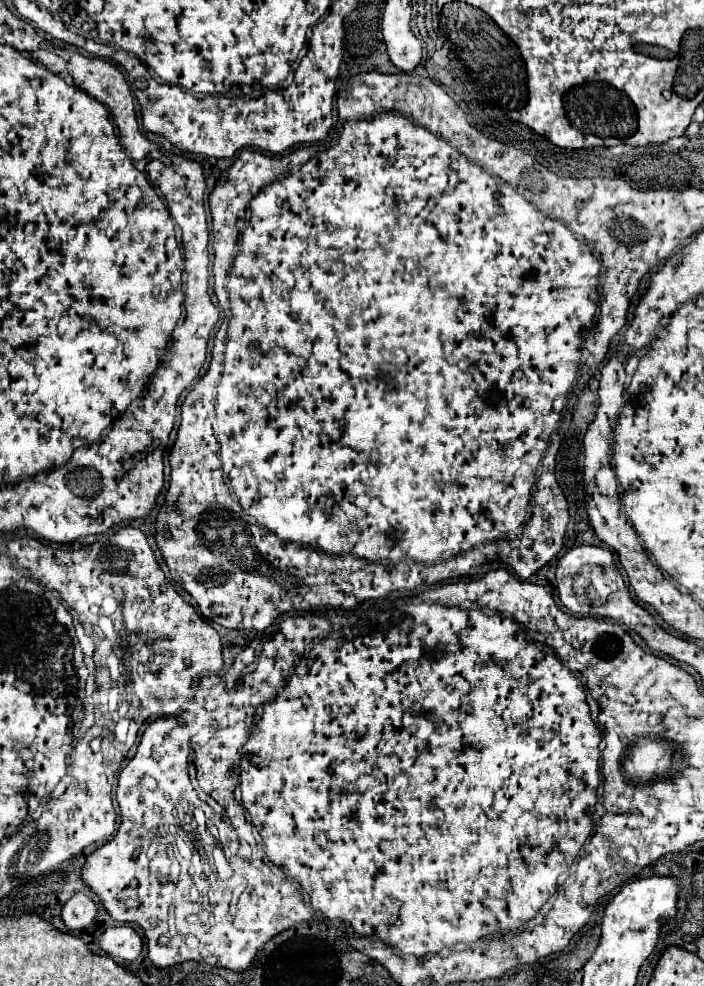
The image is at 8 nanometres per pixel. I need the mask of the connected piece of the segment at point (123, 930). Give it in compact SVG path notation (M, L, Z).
M119 925L113 929L107 929L101 939L99 939L99 947L103 951L107 951L109 955L123 959L123 961L133 961L141 955L143 949L143 941L137 935L137 931L129 925Z

